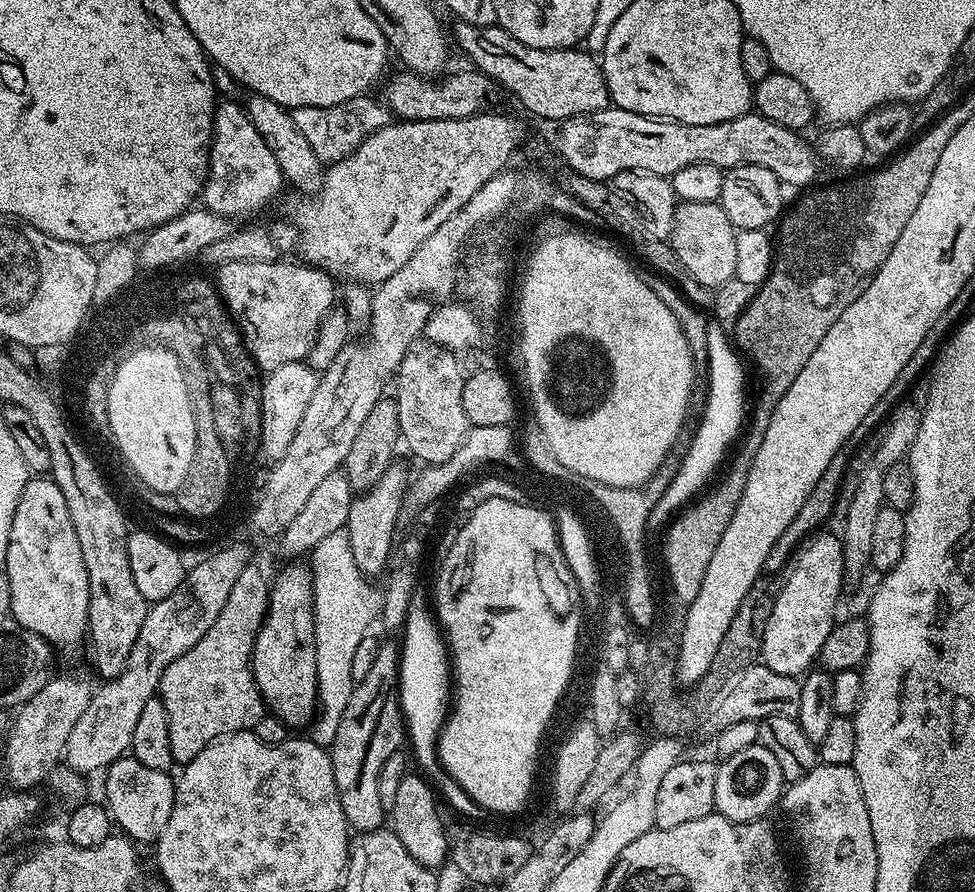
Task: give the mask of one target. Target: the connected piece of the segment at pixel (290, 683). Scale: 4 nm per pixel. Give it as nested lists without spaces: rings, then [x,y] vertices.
[[[288,562],[288,565],[271,581],[268,594],[268,612],[256,635],[252,647],[252,677],[256,689],[264,700],[264,707],[271,715],[287,724],[289,729],[304,728],[312,720],[318,705],[316,686],[316,631],[312,621],[312,569],[304,562]]]

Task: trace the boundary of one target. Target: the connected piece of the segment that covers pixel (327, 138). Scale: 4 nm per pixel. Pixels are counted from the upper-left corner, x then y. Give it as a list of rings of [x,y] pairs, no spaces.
[[[365,94],[358,98],[350,98],[346,102],[338,102],[338,106],[302,106],[291,109],[294,126],[305,136],[306,142],[314,149],[314,154],[325,165],[334,164],[346,158],[360,145],[370,138],[379,128],[393,123],[394,117],[383,103],[371,100],[371,95]]]

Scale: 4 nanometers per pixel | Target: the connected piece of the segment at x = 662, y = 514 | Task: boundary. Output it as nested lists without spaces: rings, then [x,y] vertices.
[[[710,326],[706,330],[707,356],[705,361],[708,366],[708,392],[702,418],[682,462],[679,461],[677,465],[673,480],[647,518],[645,526],[647,543],[659,543],[675,514],[687,507],[709,485],[722,460],[727,459],[728,448],[730,447],[730,450],[735,445],[745,427],[748,414],[748,410],[745,410],[746,396],[744,394],[746,376],[740,362],[741,357],[736,355],[735,347],[725,332],[727,331],[720,326]]]

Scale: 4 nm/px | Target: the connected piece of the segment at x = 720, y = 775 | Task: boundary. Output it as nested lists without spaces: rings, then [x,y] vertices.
[[[760,743],[746,746],[746,750],[734,754],[716,769],[715,811],[727,820],[733,820],[736,824],[767,817],[769,815],[767,812],[775,804],[777,807],[781,803],[785,787],[786,781],[777,760],[774,759],[774,754],[770,754],[770,750],[766,750],[766,746]]]

